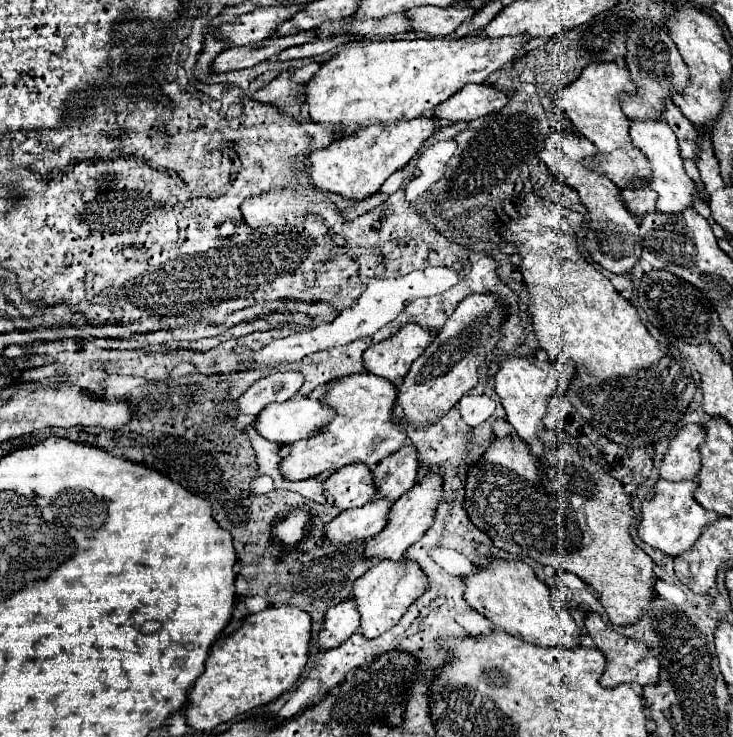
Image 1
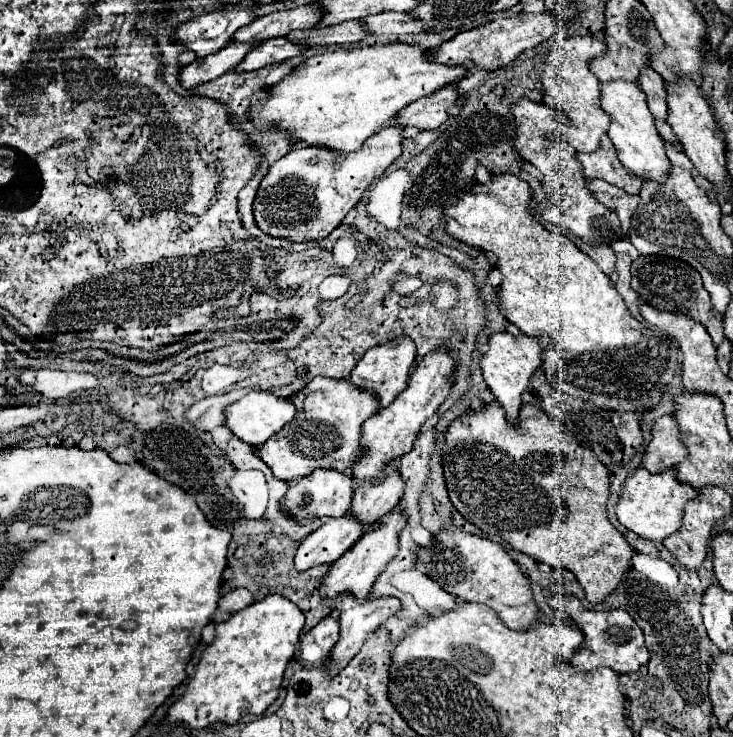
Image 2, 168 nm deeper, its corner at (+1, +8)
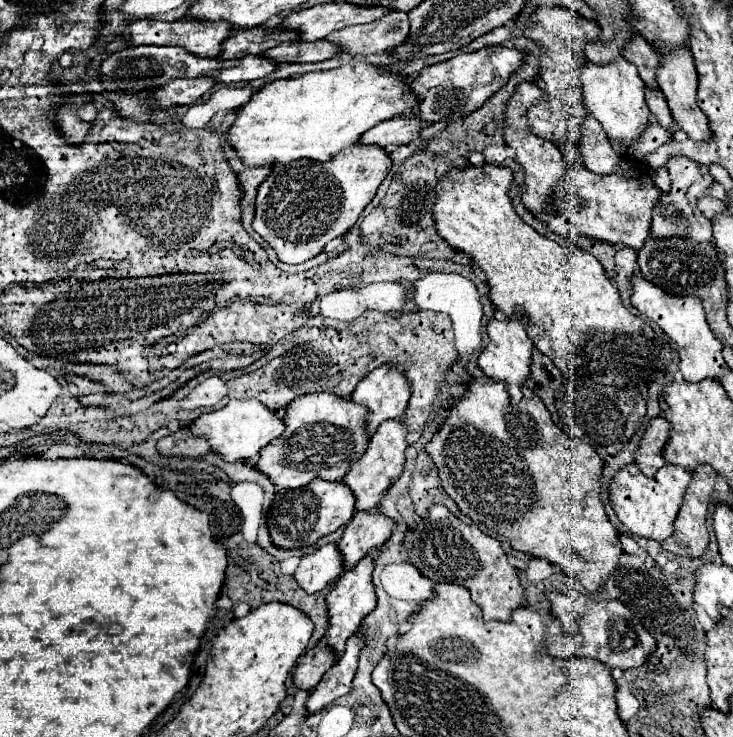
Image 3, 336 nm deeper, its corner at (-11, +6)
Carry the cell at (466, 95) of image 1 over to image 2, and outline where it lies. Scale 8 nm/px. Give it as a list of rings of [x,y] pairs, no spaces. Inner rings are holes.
[[[454,84],[444,86],[436,94],[420,98],[408,104],[394,118],[394,126],[416,126],[418,130],[434,130],[448,118],[448,108],[458,100],[458,88]]]

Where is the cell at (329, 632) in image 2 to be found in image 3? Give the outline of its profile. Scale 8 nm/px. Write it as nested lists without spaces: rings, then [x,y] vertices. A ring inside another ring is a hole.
[[[320,640],[304,656],[300,656],[294,670],[294,684],[298,688],[312,690],[320,682],[324,672],[334,664],[334,660],[336,660],[336,652],[324,640]]]

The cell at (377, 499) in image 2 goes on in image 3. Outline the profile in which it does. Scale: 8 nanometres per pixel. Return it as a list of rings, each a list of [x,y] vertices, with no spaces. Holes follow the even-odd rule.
[[[378,508],[356,512],[352,520],[346,524],[344,534],[338,542],[346,558],[344,562],[346,568],[352,568],[370,550],[382,546],[394,532],[394,528],[396,528],[396,520],[380,514]]]

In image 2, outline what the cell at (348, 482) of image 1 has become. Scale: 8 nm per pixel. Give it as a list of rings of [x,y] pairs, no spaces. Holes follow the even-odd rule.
[[[314,470],[312,474],[300,478],[300,480],[294,480],[290,482],[288,486],[288,492],[282,496],[280,500],[280,506],[282,510],[294,518],[298,524],[306,524],[310,520],[316,520],[316,518],[322,518],[322,516],[330,516],[330,518],[340,518],[348,512],[350,508],[350,502],[352,502],[352,484],[354,480],[348,476],[348,474],[340,474],[336,470]]]

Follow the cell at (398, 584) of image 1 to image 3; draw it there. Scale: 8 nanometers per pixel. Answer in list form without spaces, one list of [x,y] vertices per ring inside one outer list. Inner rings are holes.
[[[356,632],[354,636],[348,638],[346,642],[346,650],[344,654],[338,658],[338,662],[322,676],[322,680],[318,682],[318,686],[312,690],[306,708],[310,712],[322,710],[324,706],[332,704],[336,698],[344,696],[350,692],[350,684],[352,678],[356,674],[356,666],[358,666],[358,656],[364,648],[366,638],[362,636],[362,632]]]

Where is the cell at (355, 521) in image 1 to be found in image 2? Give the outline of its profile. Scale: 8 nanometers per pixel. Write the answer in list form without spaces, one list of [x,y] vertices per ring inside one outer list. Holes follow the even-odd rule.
[[[346,514],[342,518],[328,518],[316,532],[306,536],[294,556],[294,568],[306,572],[320,564],[334,564],[348,548],[362,536],[362,524]]]

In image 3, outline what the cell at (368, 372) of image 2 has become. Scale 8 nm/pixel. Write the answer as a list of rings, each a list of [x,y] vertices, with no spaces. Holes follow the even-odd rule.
[[[382,364],[376,370],[372,370],[352,392],[352,400],[366,406],[370,410],[368,414],[368,432],[376,432],[378,426],[384,420],[392,420],[392,418],[400,418],[406,408],[408,408],[408,400],[410,400],[410,380],[406,378],[404,372],[400,372],[400,368],[396,368],[396,364]]]

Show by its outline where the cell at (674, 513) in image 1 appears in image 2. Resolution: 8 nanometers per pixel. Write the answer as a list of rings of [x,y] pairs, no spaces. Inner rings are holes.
[[[636,468],[622,484],[620,500],[616,504],[616,518],[622,526],[626,526],[634,534],[660,542],[666,536],[680,530],[682,508],[688,500],[696,498],[696,494],[698,492],[692,486],[684,486],[684,482],[678,482],[674,470],[650,474],[648,470]]]

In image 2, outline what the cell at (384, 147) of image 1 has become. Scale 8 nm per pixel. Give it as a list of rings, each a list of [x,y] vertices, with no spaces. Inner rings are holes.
[[[390,126],[380,128],[376,134],[372,134],[360,150],[350,152],[342,158],[342,154],[326,148],[310,148],[310,146],[294,146],[286,156],[282,156],[278,162],[268,166],[268,172],[264,174],[256,198],[254,198],[254,220],[256,226],[272,236],[272,238],[286,238],[288,242],[312,242],[326,238],[342,220],[344,216],[356,206],[356,202],[362,198],[366,188],[374,184],[382,176],[382,172],[400,156],[402,144],[402,128]]]

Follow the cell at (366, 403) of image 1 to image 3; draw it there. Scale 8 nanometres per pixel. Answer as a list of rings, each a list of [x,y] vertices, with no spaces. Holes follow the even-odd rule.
[[[332,392],[304,394],[286,406],[286,430],[280,438],[260,450],[256,468],[270,476],[278,490],[302,488],[314,478],[342,480],[354,462],[362,458],[368,448],[370,434],[366,432],[368,408],[350,398]]]

